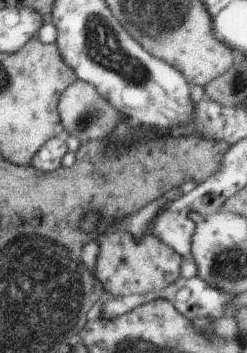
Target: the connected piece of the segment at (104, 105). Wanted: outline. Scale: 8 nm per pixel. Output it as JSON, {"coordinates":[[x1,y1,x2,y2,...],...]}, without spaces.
{"coordinates":[[78,78,62,92,57,109,64,135,71,135,74,138,78,138,82,145,90,142,90,140,104,140,112,137,116,125,123,119,126,119,126,116,120,113,114,105,111,105,97,91,95,86]]}

